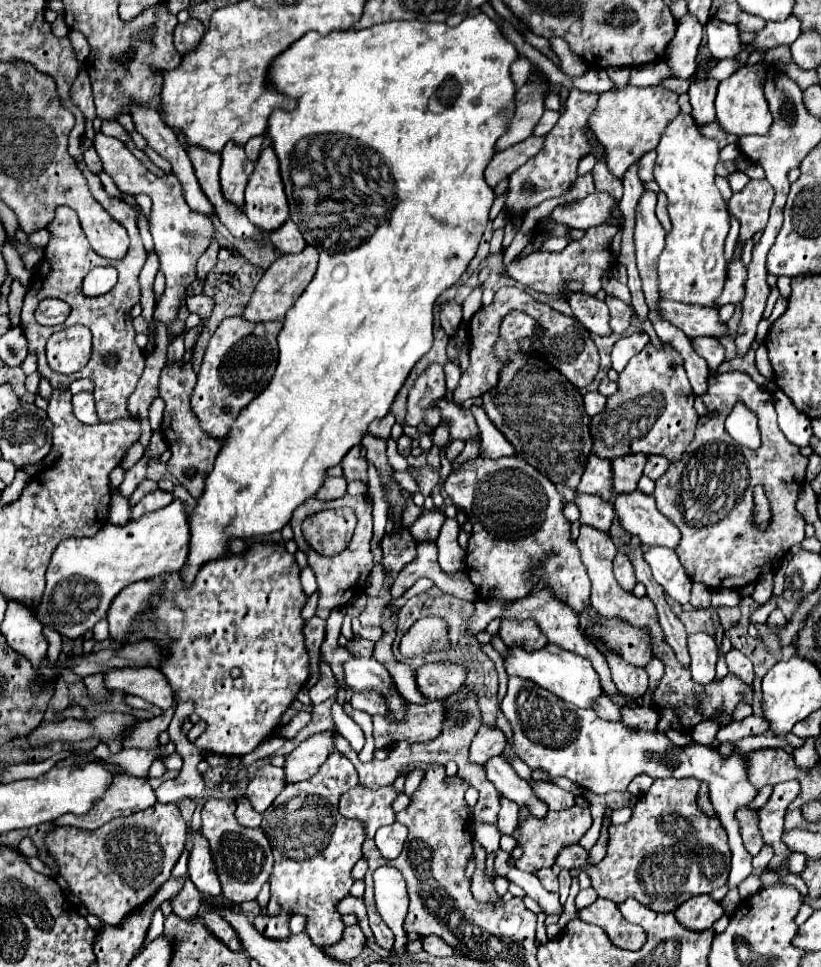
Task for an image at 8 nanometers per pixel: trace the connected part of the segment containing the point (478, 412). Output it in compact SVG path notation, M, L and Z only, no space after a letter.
M479 406L471 408L479 420L479 430L483 430L483 440L481 440L481 456L497 460L501 456L515 456L513 444L493 426L493 422L487 418L485 410Z

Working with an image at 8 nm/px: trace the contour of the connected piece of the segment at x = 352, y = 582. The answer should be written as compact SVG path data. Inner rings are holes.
M345 494L343 498L339 500L331 500L331 502L319 502L317 498L315 500L307 500L307 504L303 504L303 508L299 508L299 512L295 512L295 516L291 518L291 528L293 528L293 540L295 544L299 546L299 550L303 550L307 554L307 564L309 568L315 572L315 578L317 578L317 592L319 592L319 602L317 602L317 616L327 620L327 616L331 614L331 610L335 608L343 608L351 598L355 598L357 594L361 594L365 590L365 582L369 578L369 572L371 572L371 532L373 532L373 518L371 518L371 504L367 502L365 496L349 496ZM343 506L349 506L349 508L355 508L357 512L357 528L355 528L355 534L349 542L349 546L339 554L339 556L333 556L333 558L325 558L325 556L319 556L301 536L301 522L321 510L333 510L333 508L343 508Z

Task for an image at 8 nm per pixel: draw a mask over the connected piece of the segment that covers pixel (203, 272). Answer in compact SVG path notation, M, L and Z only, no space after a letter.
M216 241L211 242L208 249L204 254L198 259L196 264L196 276L199 280L204 280L209 270L213 268L218 260L218 253L221 248Z

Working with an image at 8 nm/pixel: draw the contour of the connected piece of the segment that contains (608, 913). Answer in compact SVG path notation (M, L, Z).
M597 898L591 906L583 908L579 918L603 928L609 940L623 950L639 950L647 940L647 932L641 926L627 922L621 916L617 904L605 898Z

